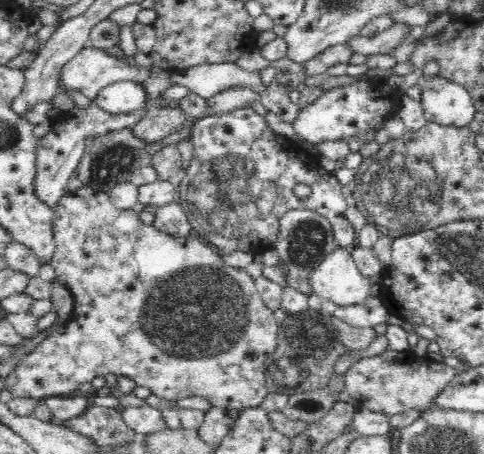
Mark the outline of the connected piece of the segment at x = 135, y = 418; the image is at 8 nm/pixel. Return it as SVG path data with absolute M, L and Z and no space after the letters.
M149 405L123 407L124 422L141 437L167 429L167 422L160 409Z

